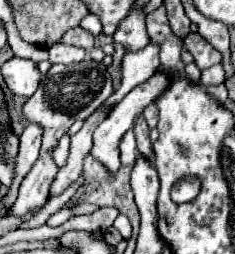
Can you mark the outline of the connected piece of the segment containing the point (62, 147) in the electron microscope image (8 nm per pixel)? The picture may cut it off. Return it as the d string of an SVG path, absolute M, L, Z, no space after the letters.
M64 136L64 138L58 142L56 150L54 150L54 160L56 160L56 164L58 164L58 166L64 166L66 160L68 160L68 154L70 154L70 138Z

